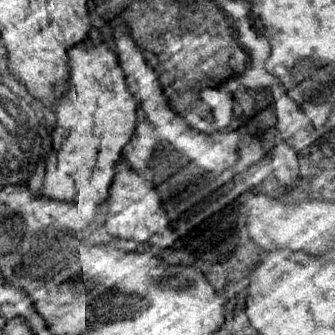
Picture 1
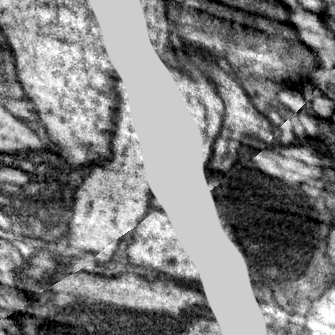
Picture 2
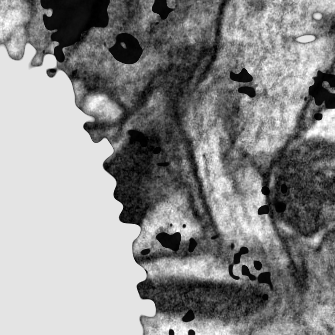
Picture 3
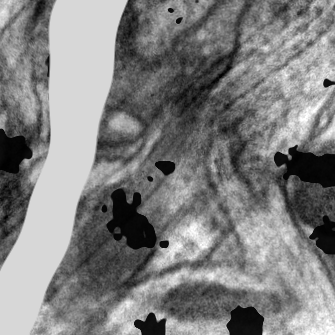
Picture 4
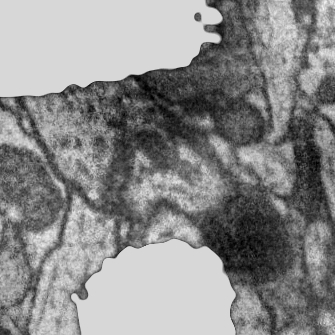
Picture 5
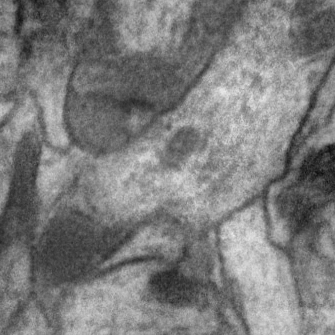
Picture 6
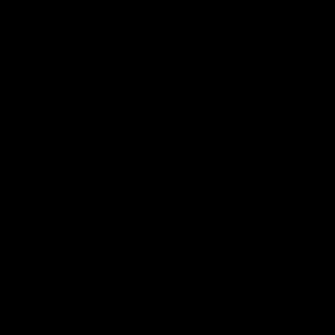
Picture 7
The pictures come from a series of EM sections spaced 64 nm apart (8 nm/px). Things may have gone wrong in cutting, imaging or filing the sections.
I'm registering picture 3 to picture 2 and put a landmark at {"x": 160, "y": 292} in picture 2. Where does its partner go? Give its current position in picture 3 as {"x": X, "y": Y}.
{"x": 174, "y": 266}

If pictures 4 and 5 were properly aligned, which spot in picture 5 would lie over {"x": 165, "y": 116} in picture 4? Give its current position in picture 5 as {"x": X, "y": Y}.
{"x": 186, "y": 103}

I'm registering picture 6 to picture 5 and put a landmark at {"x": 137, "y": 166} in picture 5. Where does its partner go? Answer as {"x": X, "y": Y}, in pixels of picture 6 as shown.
{"x": 197, "y": 166}

